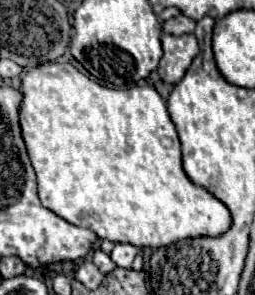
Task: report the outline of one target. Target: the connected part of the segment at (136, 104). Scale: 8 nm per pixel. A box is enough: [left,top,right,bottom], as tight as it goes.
[19,62,231,248]

